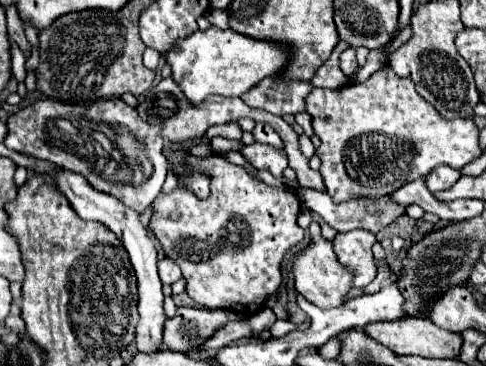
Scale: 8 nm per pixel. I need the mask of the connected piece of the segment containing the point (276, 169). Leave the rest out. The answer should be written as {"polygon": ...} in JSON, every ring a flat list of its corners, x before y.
{"polygon":[[254,144,254,166,258,170,268,170,274,178,282,178,282,172,288,166,288,160,280,150,268,144]]}

